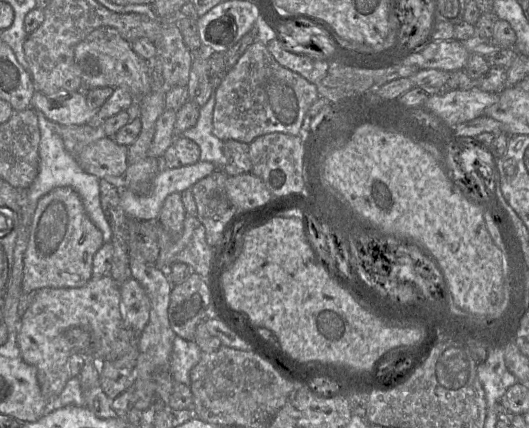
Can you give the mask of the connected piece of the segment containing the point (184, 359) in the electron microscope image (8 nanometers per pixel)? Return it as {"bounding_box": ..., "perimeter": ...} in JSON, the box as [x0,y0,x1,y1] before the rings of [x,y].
{"bounding_box":[170,336,202,386],"perimeter":[[[176,336],[170,360],[172,378],[176,383],[189,386],[191,383],[190,372],[201,359],[202,351],[195,341],[188,341]]]}

